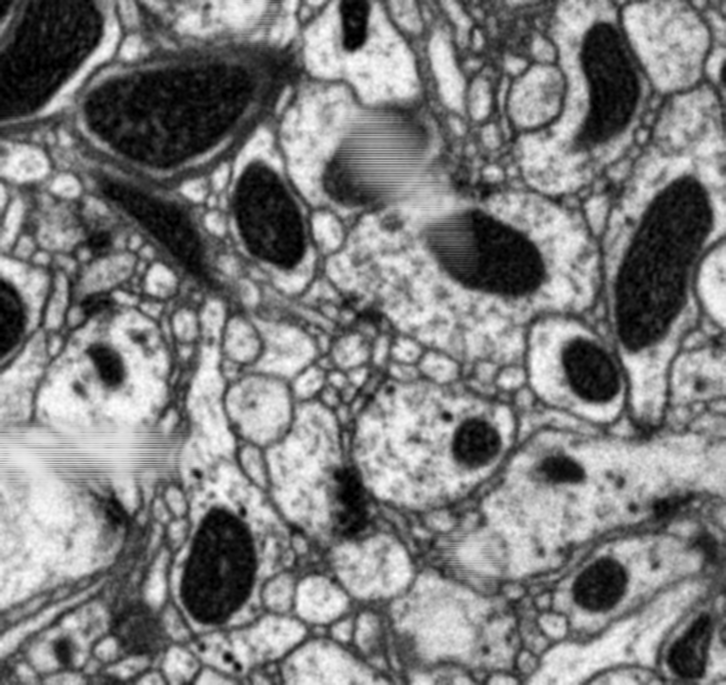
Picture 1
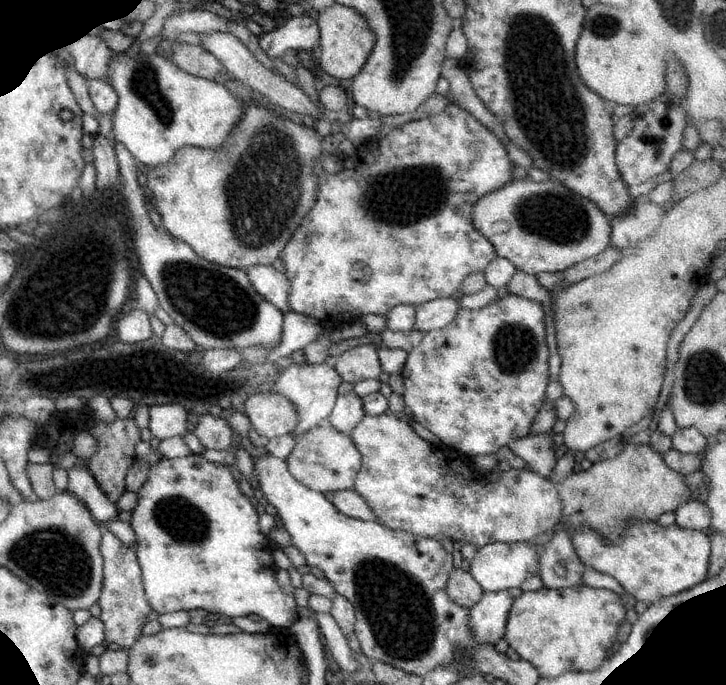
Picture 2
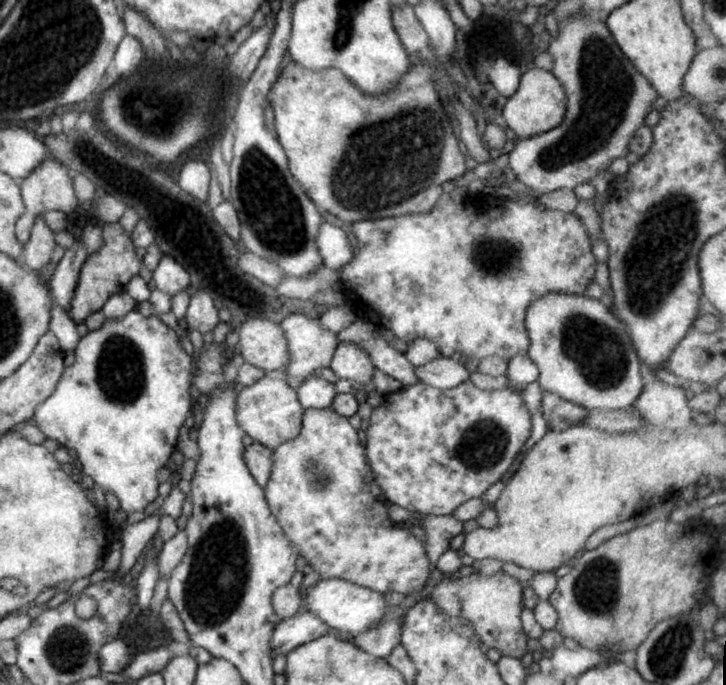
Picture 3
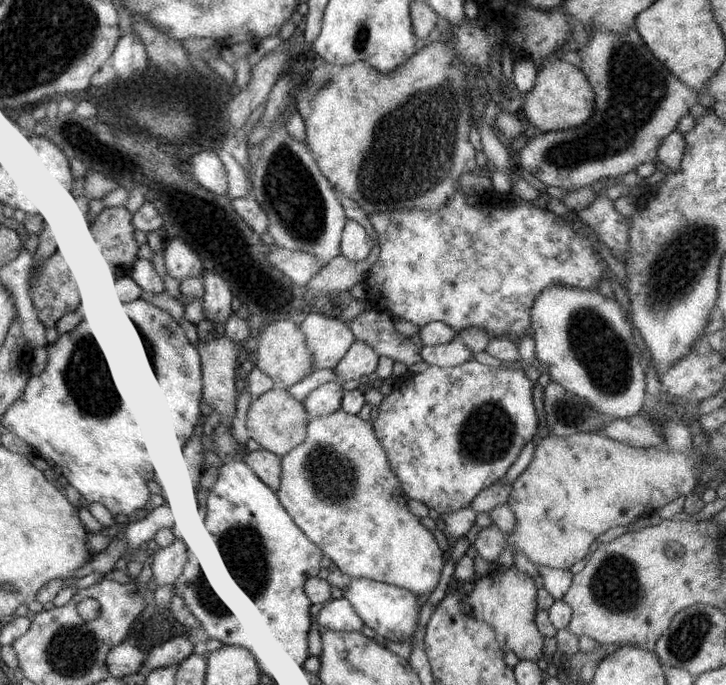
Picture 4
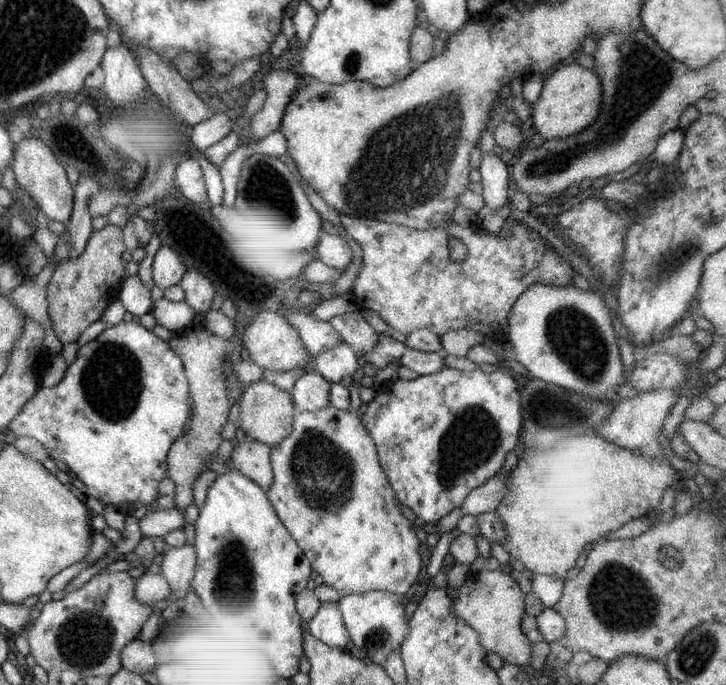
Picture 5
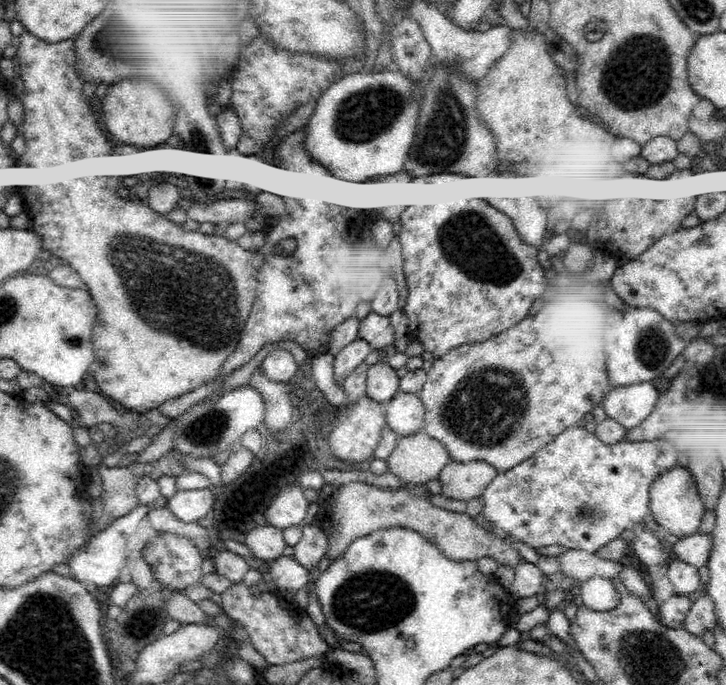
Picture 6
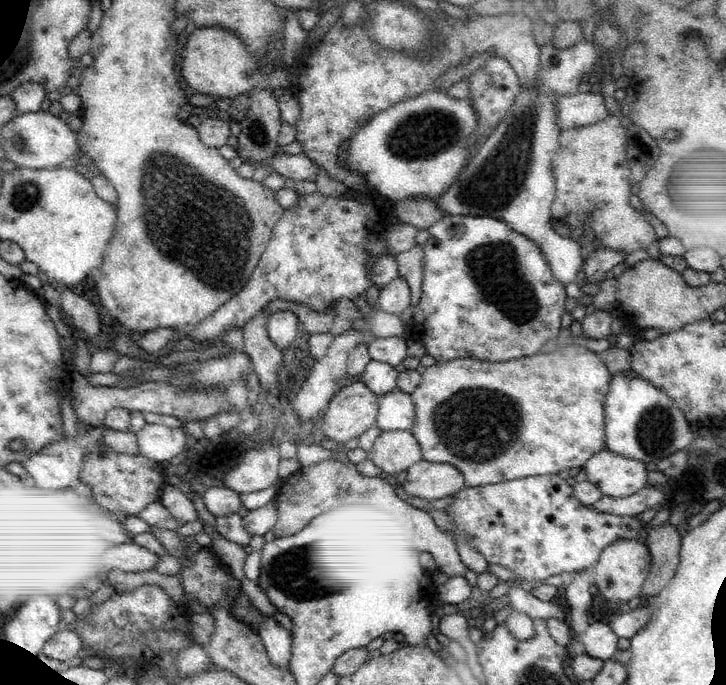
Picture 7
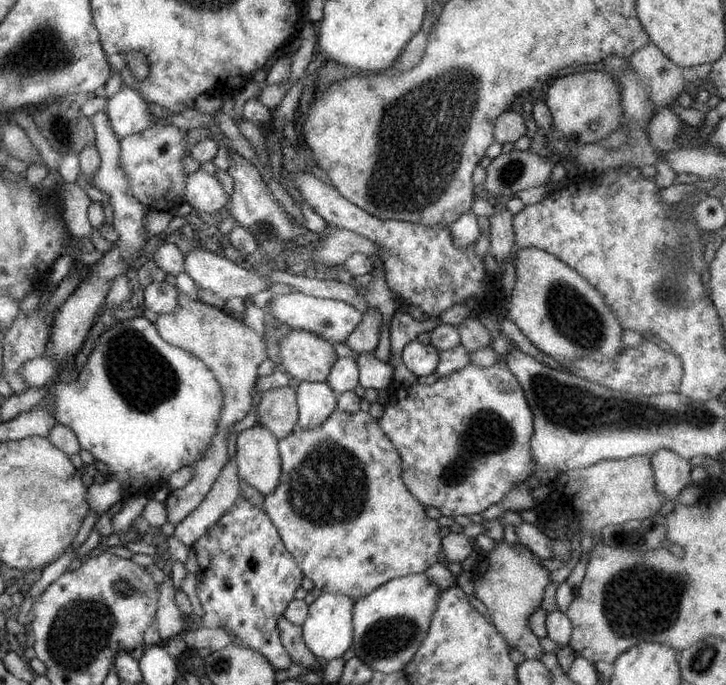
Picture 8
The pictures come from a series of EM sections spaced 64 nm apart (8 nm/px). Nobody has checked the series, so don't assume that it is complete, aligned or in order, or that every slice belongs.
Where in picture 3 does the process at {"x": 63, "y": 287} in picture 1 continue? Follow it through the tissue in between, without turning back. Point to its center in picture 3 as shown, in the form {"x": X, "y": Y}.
{"x": 66, "y": 275}

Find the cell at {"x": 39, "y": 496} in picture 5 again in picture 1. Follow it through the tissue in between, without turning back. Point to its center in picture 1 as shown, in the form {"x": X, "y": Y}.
{"x": 25, "y": 530}

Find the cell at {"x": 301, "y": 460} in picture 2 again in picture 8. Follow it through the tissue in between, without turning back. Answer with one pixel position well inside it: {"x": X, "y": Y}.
{"x": 278, "y": 411}

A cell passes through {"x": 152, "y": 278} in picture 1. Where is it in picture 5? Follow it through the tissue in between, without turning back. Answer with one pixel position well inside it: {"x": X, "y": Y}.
{"x": 167, "y": 269}

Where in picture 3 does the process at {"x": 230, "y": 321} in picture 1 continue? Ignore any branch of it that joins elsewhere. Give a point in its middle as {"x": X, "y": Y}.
{"x": 260, "y": 342}

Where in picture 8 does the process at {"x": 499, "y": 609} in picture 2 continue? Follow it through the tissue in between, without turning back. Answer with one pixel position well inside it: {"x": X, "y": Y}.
{"x": 327, "y": 630}

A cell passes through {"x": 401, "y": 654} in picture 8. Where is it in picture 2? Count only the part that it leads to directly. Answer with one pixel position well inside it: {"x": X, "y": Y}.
{"x": 499, "y": 566}

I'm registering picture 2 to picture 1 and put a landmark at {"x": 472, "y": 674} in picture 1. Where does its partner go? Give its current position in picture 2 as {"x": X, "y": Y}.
{"x": 657, "y": 530}

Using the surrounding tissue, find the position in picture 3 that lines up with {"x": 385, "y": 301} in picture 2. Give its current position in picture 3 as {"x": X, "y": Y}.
{"x": 414, "y": 330}

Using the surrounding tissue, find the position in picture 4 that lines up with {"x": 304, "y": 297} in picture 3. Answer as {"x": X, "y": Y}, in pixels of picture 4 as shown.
{"x": 320, "y": 294}

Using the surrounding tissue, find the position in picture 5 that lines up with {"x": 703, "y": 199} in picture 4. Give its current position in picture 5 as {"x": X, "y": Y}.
{"x": 694, "y": 199}

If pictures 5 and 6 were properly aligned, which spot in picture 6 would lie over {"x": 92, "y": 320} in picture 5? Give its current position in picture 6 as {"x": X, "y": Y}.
{"x": 308, "y": 623}

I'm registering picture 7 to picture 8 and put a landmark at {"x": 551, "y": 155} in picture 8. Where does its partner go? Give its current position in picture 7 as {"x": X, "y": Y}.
{"x": 258, "y": 102}

